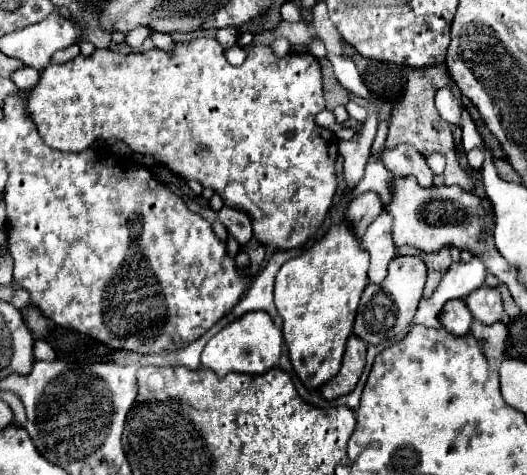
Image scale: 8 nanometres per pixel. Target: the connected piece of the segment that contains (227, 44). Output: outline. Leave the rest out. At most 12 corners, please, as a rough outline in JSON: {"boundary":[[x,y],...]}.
{"boundary":[[239,28],[217,30],[217,42],[223,48],[237,44]]}

